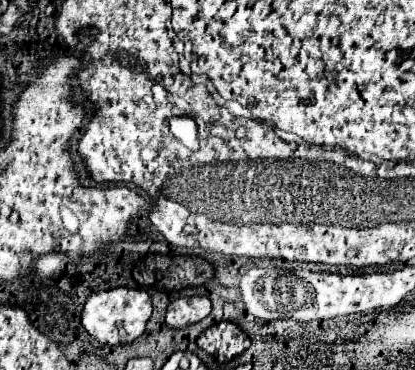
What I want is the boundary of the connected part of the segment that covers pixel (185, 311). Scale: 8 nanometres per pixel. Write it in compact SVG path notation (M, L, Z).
M191 296L191 298L179 298L173 300L167 306L167 326L181 330L191 324L197 324L199 320L207 318L211 314L211 302L207 296Z

